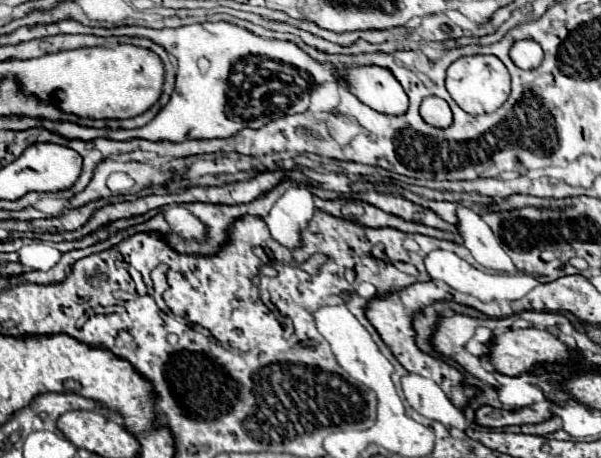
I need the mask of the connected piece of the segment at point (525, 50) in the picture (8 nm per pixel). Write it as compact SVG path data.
M525 38L525 40L513 42L509 56L511 56L511 60L513 60L517 66L521 66L523 70L531 70L533 66L539 66L539 64L541 64L543 50L541 50L541 46L539 46L535 40Z

